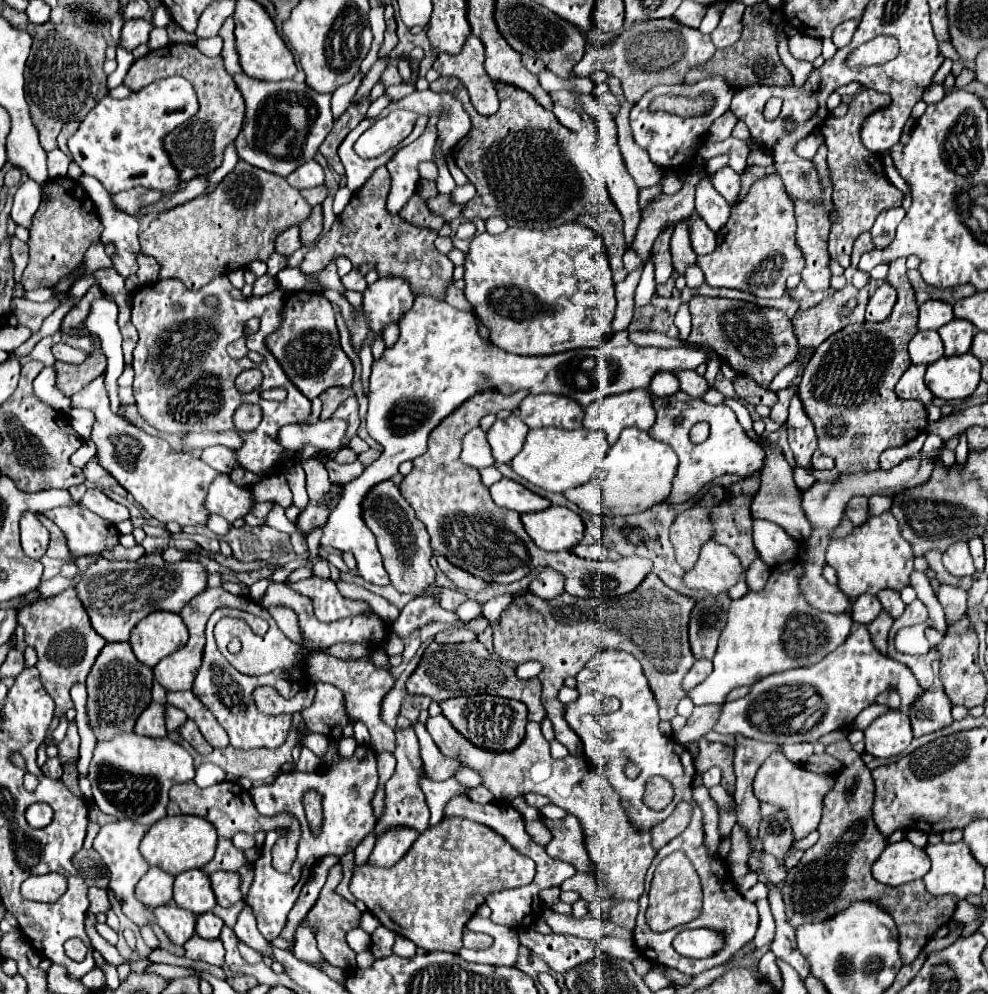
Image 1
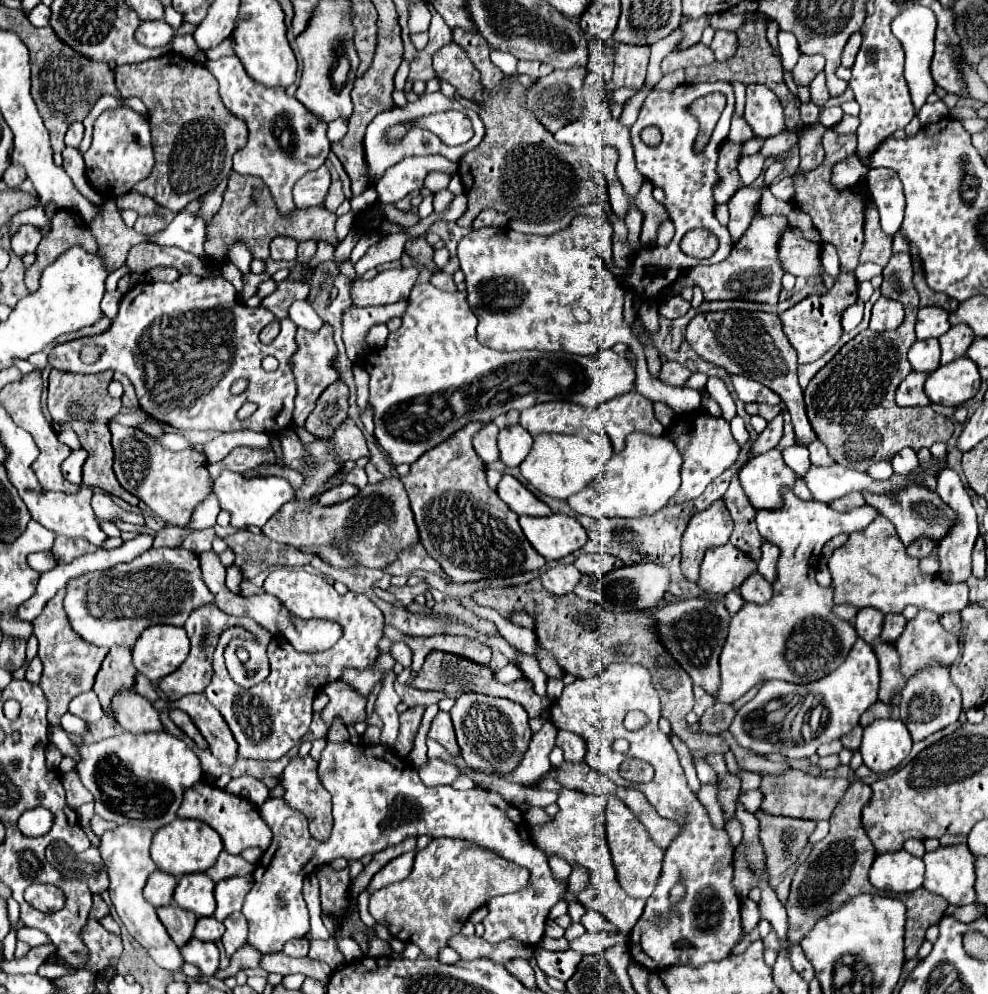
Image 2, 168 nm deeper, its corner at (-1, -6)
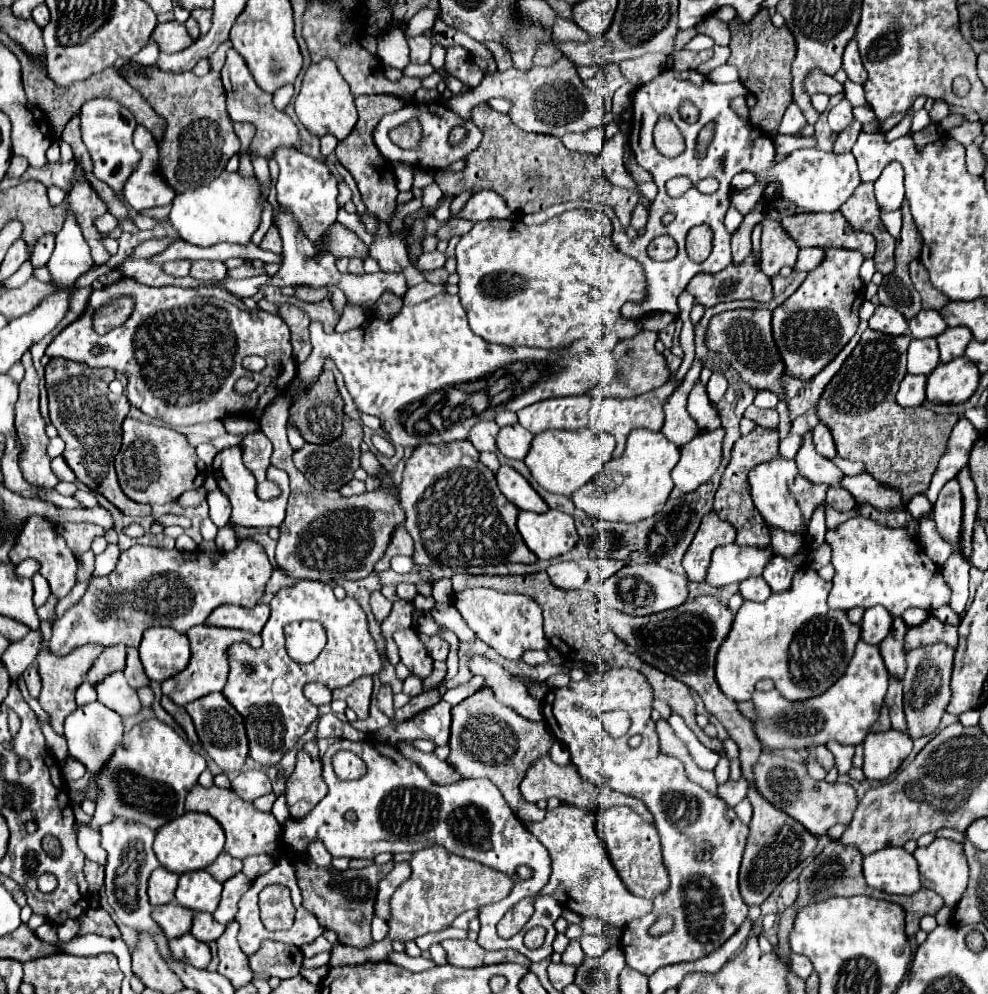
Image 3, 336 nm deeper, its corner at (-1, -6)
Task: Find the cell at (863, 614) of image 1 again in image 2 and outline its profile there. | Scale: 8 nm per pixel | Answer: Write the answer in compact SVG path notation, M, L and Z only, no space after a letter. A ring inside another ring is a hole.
M861 608L855 616L853 626L855 626L859 638L873 644L879 640L879 634L883 630L883 614L875 608Z

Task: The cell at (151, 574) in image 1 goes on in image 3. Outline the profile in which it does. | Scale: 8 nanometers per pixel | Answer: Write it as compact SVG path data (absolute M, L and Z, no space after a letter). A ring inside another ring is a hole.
M239 538L239 546L233 552L217 554L215 558L201 550L179 552L133 546L121 552L111 574L89 580L85 596L53 624L49 646L63 656L83 644L101 644L105 648L125 644L137 648L143 632L151 626L169 626L185 634L191 626L205 622L217 606L255 606L271 572L273 568L263 546L245 538Z

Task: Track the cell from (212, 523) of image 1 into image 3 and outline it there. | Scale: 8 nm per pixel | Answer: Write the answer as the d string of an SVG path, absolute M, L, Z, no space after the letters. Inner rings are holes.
M215 490L207 496L207 502L209 502L209 518L221 528L229 522L229 516L231 516L231 504L227 500L227 496L221 492L221 490Z

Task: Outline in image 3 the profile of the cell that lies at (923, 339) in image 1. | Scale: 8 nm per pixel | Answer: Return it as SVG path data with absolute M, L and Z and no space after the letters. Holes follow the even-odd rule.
M935 338L911 340L907 352L907 370L909 374L925 374L929 376L939 364L939 348Z

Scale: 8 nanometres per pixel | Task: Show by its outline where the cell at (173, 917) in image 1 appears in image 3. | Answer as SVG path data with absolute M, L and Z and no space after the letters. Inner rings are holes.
M175 902L153 908L153 920L161 926L161 930L169 940L179 938L191 930L193 914L195 914L193 910L187 910Z

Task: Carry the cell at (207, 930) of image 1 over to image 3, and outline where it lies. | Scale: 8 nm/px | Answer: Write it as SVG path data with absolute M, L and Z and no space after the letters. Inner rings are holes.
M195 914L195 922L191 926L191 934L201 942L215 942L223 934L225 926L215 922L211 914Z

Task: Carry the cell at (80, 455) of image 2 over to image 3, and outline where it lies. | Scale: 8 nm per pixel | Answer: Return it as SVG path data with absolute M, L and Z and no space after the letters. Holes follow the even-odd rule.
M63 456L53 458L53 460L51 460L51 468L53 468L55 476L57 476L59 480L63 480L63 482L75 482L75 480L77 480L75 474L69 470L69 466L67 466L67 462L65 462Z

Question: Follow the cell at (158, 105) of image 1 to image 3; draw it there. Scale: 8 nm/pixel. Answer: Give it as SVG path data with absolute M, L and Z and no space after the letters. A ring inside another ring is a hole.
M93 98L91 102L83 104L79 116L83 142L93 160L93 174L105 184L109 184L115 192L121 192L127 178L135 172L141 160L139 150L133 146L133 130L137 126L135 116L125 106L109 98Z

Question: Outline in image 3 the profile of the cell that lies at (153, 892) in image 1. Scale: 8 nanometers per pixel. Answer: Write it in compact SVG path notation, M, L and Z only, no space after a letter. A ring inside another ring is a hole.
M157 868L151 874L151 878L149 878L149 902L151 902L151 906L173 902L177 878L179 878L177 874L173 874L165 868Z

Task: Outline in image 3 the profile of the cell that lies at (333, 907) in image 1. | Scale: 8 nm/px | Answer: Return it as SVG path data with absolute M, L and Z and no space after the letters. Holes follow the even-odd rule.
M313 842L309 846L309 856L319 868L331 868L331 854L327 854L327 850L321 842Z

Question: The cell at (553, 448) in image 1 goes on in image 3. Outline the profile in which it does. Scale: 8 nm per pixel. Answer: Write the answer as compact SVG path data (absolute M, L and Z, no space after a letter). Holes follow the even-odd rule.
M587 428L575 432L547 430L533 438L529 454L525 456L525 464L535 482L543 490L561 496L571 496L575 490L585 486L595 474L601 472L603 464L611 460L613 450L615 450L615 438L611 438L611 434L607 432L601 432L599 436Z

